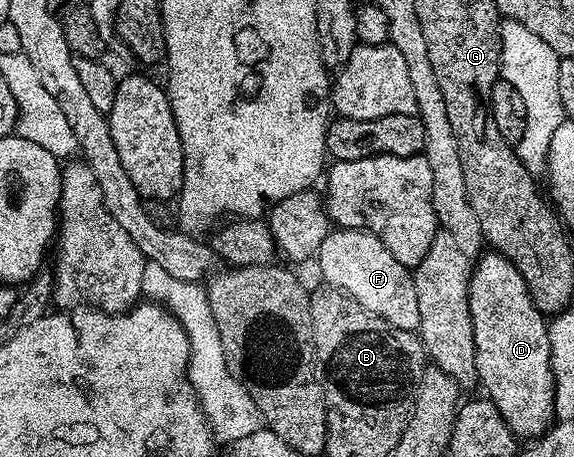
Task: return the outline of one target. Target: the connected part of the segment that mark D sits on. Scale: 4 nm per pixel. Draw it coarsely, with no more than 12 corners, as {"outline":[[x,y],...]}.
{"outline":[[501,253],[475,258],[476,376],[517,439],[557,420],[549,322]]}

